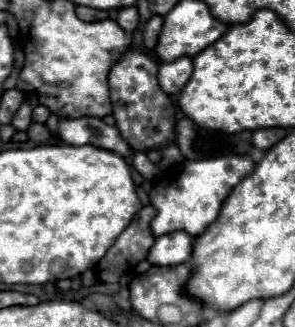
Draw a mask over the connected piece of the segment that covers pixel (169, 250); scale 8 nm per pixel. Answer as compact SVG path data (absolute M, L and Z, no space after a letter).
M177 230L165 236L159 236L149 252L149 262L155 266L177 266L179 262L189 262L193 252L191 234Z

